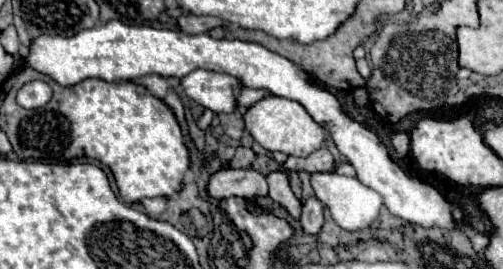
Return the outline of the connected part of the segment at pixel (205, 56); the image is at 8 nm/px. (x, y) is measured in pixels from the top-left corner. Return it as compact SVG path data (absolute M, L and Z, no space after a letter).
M109 21L109 23L99 23L91 29L83 29L81 33L75 33L71 37L41 35L33 39L29 53L25 57L25 65L51 77L55 83L63 87L73 87L91 77L117 83L117 81L137 81L145 75L181 79L195 69L227 73L231 77L237 77L243 87L265 89L271 95L301 103L307 109L307 113L331 135L339 153L355 167L357 179L363 185L381 193L383 203L393 215L423 227L435 225L435 227L451 229L455 225L449 203L435 187L405 175L405 171L393 161L381 139L371 129L351 119L341 109L333 93L315 85L303 67L299 67L287 57L281 57L265 49L259 43L249 43L239 39L213 39L207 33L187 35L171 29L155 29L151 25L127 25L121 21Z

